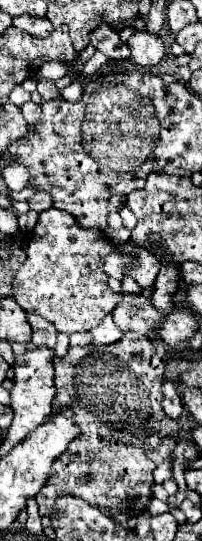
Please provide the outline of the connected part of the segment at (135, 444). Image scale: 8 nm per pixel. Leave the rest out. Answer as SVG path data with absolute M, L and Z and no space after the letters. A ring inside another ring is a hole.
M125 333L117 343L107 347L69 347L69 353L63 359L63 365L59 367L61 373L57 373L55 379L61 379L61 385L57 387L57 395L53 399L53 415L61 409L71 409L75 413L75 425L79 425L81 433L71 441L71 447L53 463L53 477L49 479L47 487L39 491L35 497L39 503L41 517L55 517L55 495L83 495L91 497L91 505L97 503L97 507L105 507L111 515L125 513L129 517L141 515L147 509L147 503L151 499L153 489L153 469L155 463L147 457L147 451L159 449L161 441L165 437L181 439L179 423L169 419L161 407L161 385L163 385L163 373L167 365L167 349L163 345L157 345L157 349L149 343L147 337L139 333ZM81 475L95 475L93 483L81 485L77 479Z

